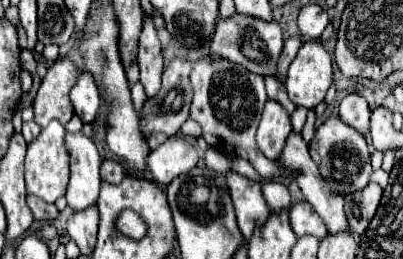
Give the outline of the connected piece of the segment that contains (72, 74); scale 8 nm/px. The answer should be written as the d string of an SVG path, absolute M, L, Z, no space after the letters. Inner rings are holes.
M58 58L48 66L48 72L40 82L40 88L32 104L36 124L40 124L42 128L48 126L48 122L52 120L58 120L60 124L68 124L68 120L74 114L68 94L70 88L76 84L78 74L80 70L68 58Z

